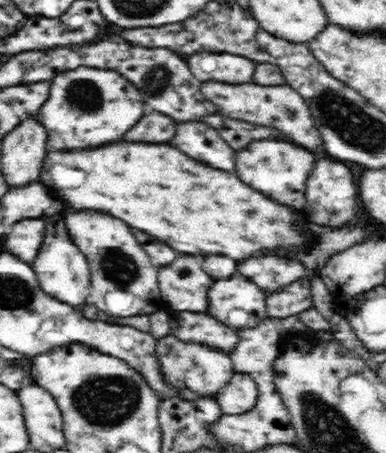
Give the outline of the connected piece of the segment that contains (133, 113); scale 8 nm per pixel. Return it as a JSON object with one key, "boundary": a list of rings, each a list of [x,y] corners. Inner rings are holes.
{"boundary":[[[79,67],[62,72],[52,78],[49,98],[38,111],[49,129],[46,148],[81,148],[119,140],[145,116],[143,106],[141,90],[117,70]]]}

